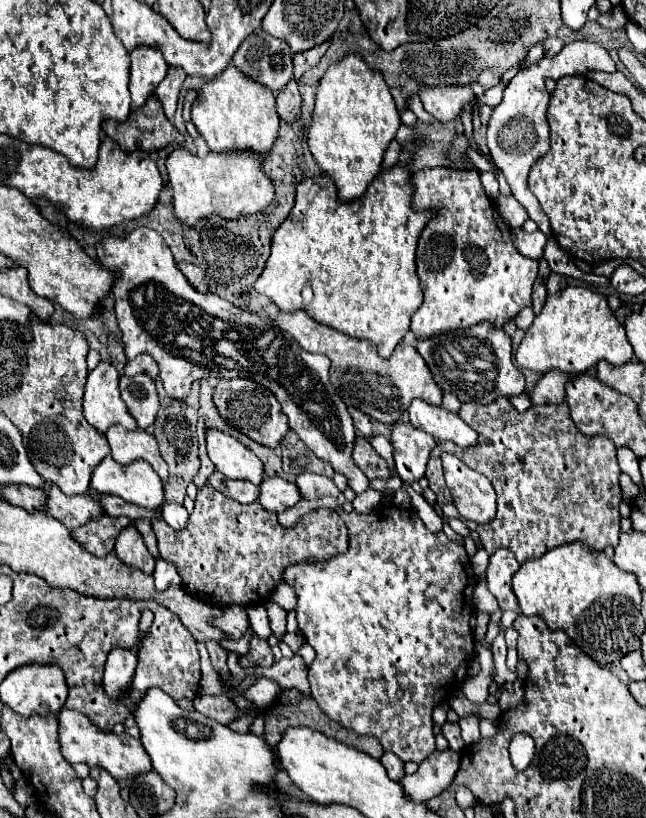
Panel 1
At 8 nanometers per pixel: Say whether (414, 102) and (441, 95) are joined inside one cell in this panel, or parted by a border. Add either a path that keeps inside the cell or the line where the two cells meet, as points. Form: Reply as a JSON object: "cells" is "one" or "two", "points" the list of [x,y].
{"cells":"two","points":[[416,91],[418,96],[420,96],[420,98],[422,99],[424,110],[426,110],[428,114],[431,114],[439,122]]}

